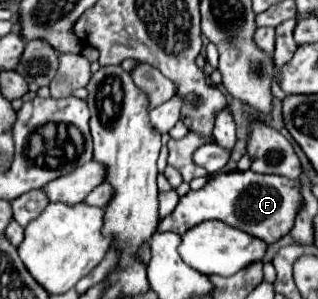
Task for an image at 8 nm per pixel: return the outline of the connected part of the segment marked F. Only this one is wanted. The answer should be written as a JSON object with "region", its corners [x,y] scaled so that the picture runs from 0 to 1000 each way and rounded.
{"region":[[[792,569],[698,575],[667,589],[642,629],[597,635],[585,656],[572,656],[547,709],[516,736],[503,736],[497,776],[535,769],[572,783],[642,736],[692,736],[730,763],[786,776],[786,789],[830,803],[836,816],[862,816],[918,769],[937,696],[943,696],[937,602],[906,602],[893,589],[862,582],[805,582]]]}

